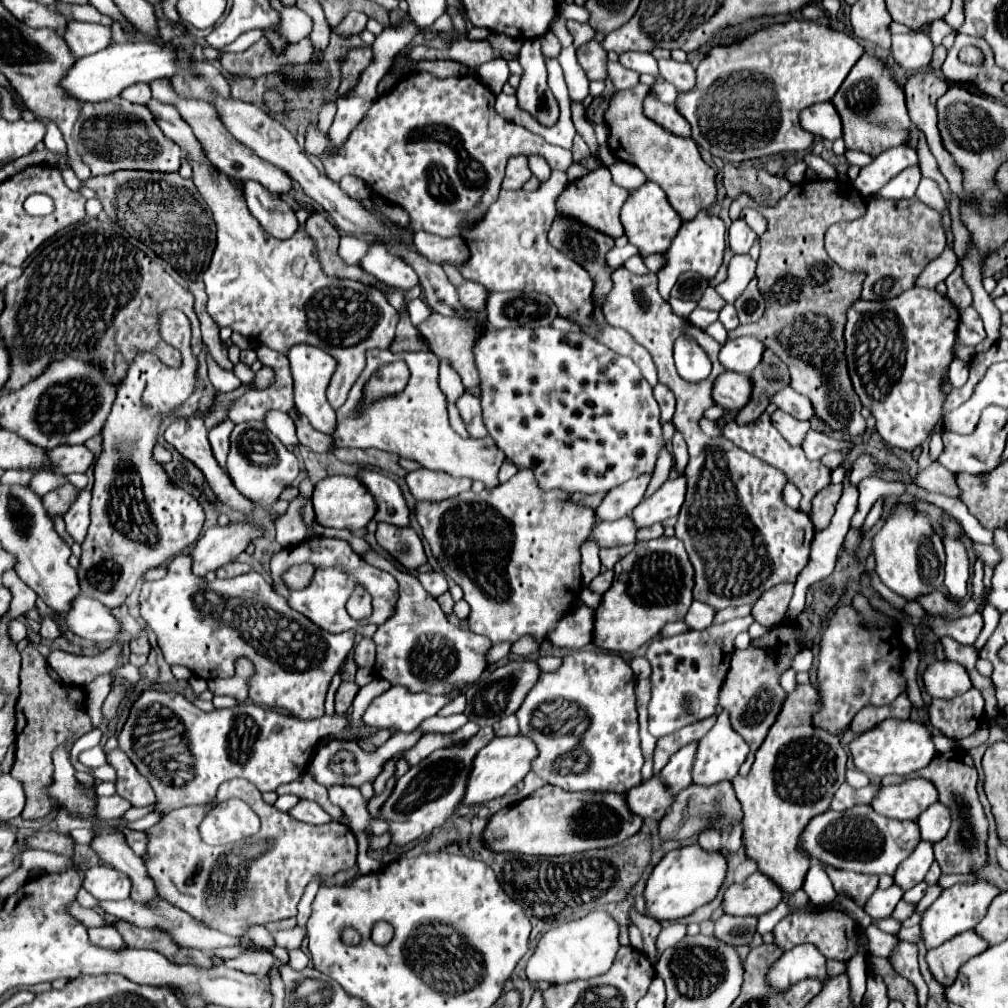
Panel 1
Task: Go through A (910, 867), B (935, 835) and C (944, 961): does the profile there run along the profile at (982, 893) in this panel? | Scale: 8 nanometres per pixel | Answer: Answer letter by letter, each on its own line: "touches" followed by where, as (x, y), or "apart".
A: apart
B: apart
C: touches (951, 938)

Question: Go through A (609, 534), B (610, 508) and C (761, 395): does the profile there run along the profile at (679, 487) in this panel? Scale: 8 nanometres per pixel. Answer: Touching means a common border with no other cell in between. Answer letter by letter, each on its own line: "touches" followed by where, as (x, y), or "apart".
A: touches (634, 521)
B: touches (635, 506)
C: apart

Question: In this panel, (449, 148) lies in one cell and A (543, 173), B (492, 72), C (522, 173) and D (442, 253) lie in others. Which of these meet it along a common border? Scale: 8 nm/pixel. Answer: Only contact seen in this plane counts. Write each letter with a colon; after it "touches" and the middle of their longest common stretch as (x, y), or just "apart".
A: touches (543, 157)
B: touches (483, 84)
C: touches (507, 164)
D: touches (436, 234)

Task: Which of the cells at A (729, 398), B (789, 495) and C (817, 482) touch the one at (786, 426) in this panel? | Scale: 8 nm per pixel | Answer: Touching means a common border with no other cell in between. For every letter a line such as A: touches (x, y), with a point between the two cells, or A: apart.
A: apart
B: apart
C: touches (782, 435)

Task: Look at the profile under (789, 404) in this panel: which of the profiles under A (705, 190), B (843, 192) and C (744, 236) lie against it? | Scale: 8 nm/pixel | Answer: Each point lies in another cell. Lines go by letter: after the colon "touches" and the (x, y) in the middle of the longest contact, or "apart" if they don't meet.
A: apart
B: touches (806, 398)
C: apart

